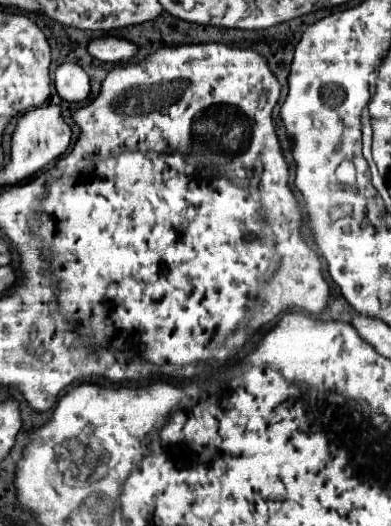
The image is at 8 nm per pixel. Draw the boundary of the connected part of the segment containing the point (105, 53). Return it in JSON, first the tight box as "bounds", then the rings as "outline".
{"bounds":[89,36,139,64],"outline":[[[103,36],[89,42],[89,54],[101,62],[111,62],[111,64],[129,62],[137,56],[137,52],[139,52],[139,46],[123,38]]]}

